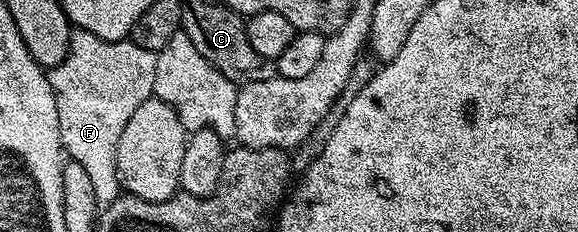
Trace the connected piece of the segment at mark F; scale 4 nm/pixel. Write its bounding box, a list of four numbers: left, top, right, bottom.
[48,29,158,208]

